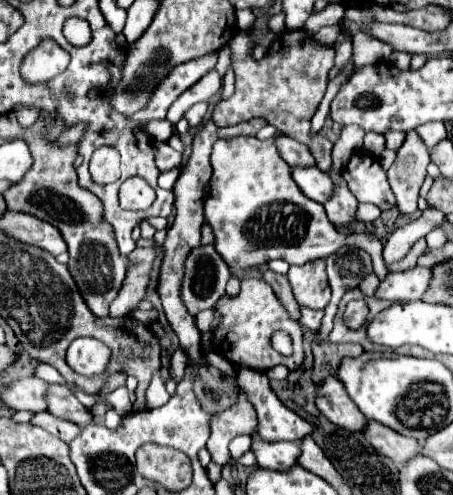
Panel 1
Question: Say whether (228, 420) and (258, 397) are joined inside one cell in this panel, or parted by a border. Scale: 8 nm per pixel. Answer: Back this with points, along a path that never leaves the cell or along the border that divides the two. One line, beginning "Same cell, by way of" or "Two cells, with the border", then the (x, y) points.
Two cells, with the border (240, 392), (243, 392), (247, 396), (249, 403), (253, 406), (254, 412), (256, 413), (258, 423), (256, 432)

